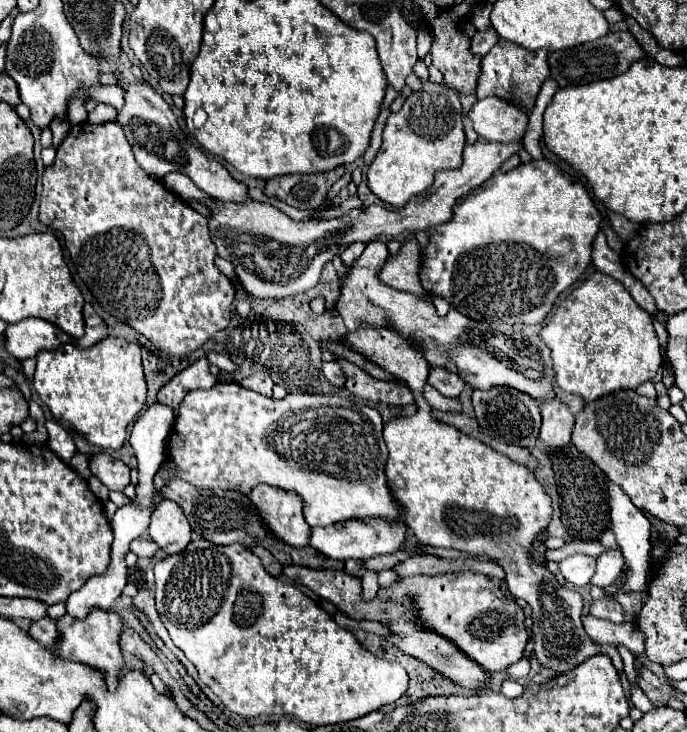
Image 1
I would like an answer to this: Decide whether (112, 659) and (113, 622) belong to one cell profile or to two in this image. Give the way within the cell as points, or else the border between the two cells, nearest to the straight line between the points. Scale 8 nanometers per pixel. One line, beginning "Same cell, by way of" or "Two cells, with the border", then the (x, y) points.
Same cell, by way of (115, 660), (110, 637)

